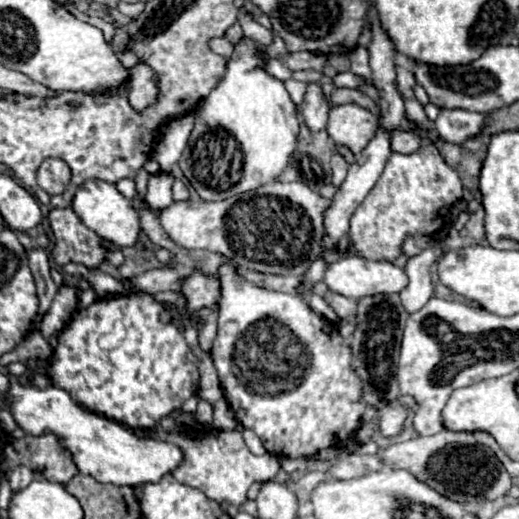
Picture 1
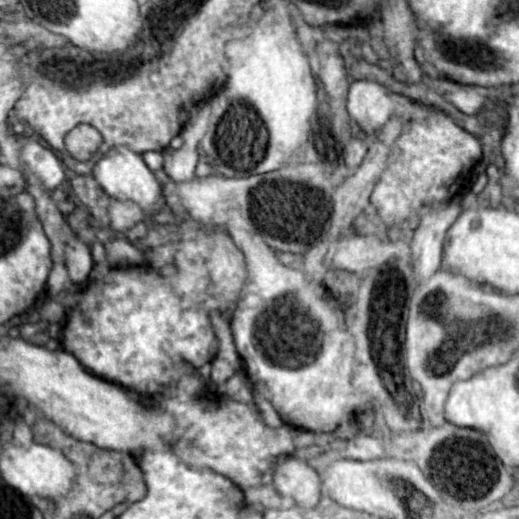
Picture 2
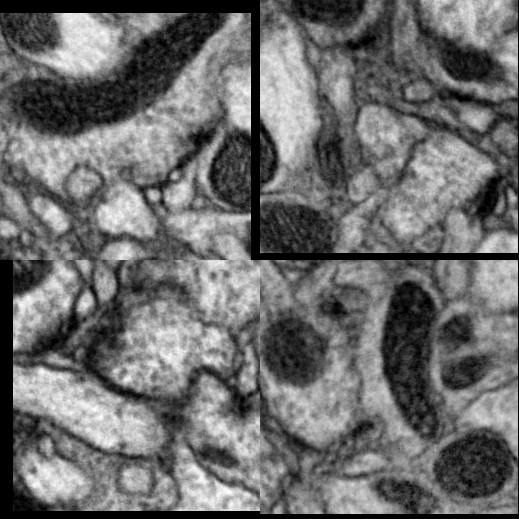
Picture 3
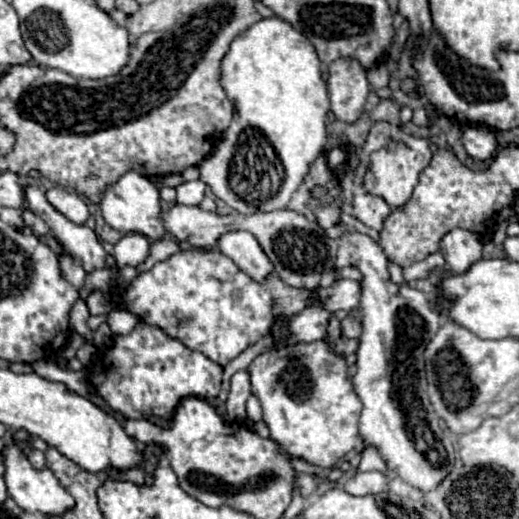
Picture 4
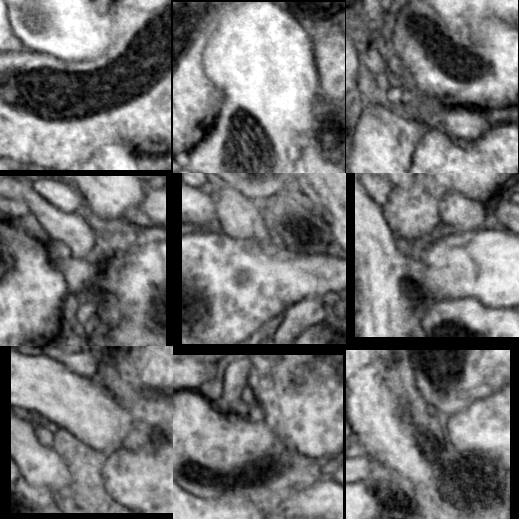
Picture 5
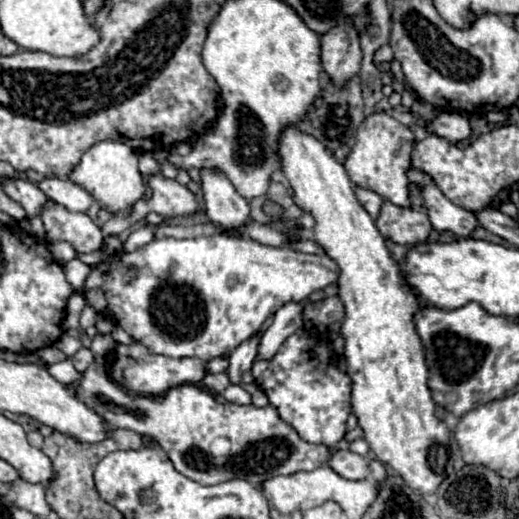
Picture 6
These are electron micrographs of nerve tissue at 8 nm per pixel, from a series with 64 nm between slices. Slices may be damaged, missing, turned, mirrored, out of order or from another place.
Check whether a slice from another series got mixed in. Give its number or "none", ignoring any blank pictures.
none

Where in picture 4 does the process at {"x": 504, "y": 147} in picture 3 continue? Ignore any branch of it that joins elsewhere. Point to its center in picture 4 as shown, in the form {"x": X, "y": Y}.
{"x": 447, "y": 196}

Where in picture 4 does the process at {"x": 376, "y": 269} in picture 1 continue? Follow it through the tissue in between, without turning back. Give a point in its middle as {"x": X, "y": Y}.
{"x": 202, "y": 298}

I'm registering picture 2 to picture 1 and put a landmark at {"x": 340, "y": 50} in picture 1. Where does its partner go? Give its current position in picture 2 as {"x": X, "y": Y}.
{"x": 360, "y": 21}

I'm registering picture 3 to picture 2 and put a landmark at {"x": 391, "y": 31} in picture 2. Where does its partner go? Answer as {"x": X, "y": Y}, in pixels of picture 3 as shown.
{"x": 400, "y": 50}

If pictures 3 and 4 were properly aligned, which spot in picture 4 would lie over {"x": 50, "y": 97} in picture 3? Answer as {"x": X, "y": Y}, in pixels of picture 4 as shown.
{"x": 67, "y": 100}

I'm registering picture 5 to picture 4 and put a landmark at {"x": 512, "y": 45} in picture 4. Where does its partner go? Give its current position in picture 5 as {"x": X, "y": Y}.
{"x": 503, "y": 25}

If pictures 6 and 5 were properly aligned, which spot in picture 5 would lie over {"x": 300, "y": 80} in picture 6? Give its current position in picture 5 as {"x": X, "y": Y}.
{"x": 294, "y": 77}

